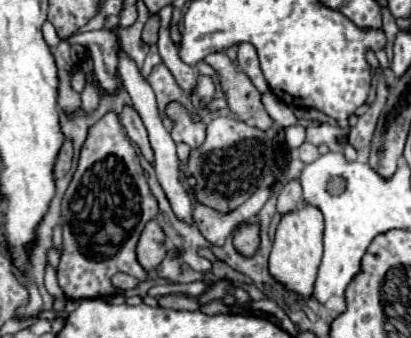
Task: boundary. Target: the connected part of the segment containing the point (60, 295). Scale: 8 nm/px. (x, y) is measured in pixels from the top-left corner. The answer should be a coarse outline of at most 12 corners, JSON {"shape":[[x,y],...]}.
{"shape":[[46,266],[46,290],[56,300],[68,300],[56,282],[56,272]]}

